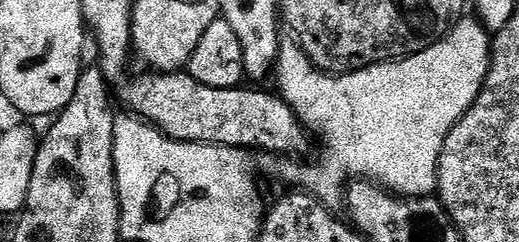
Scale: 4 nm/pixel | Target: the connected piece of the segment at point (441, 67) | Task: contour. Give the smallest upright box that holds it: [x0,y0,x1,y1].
[273,19,492,206]

